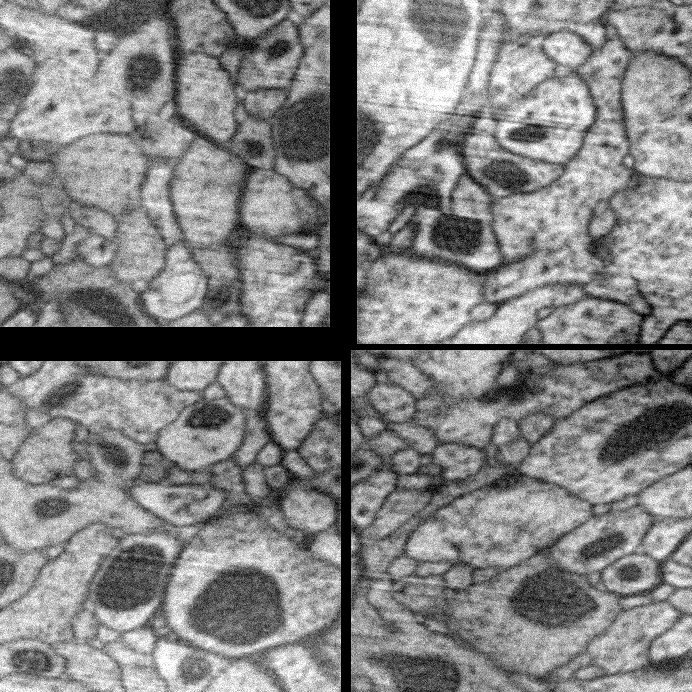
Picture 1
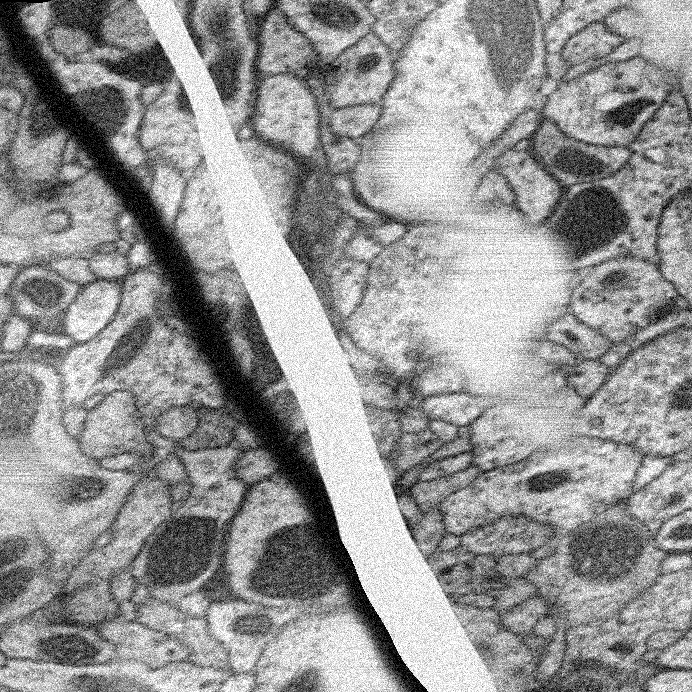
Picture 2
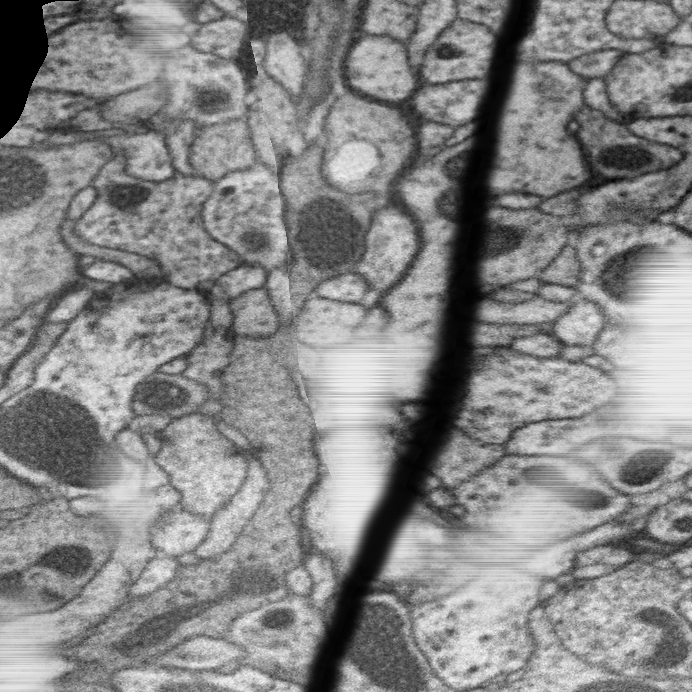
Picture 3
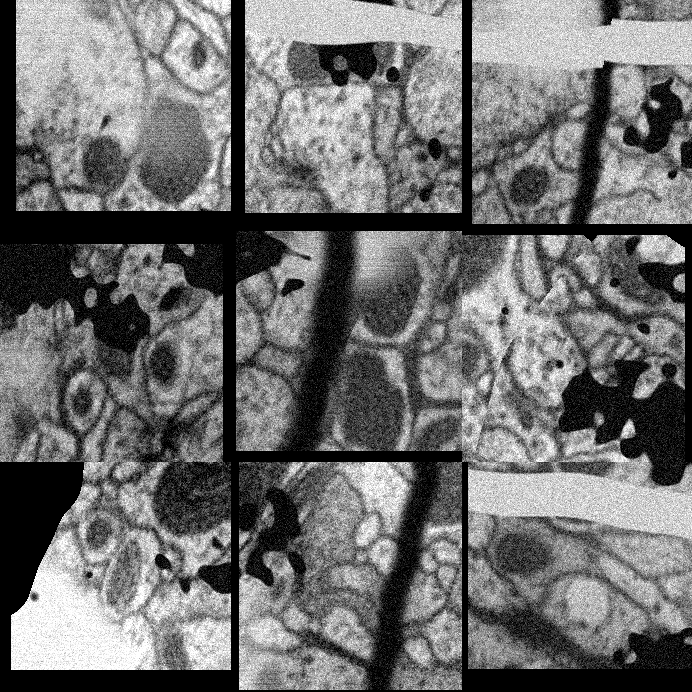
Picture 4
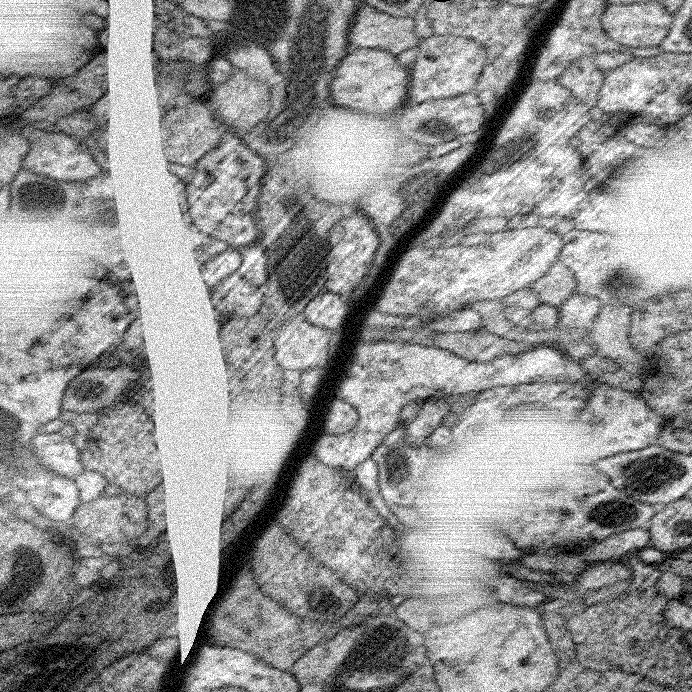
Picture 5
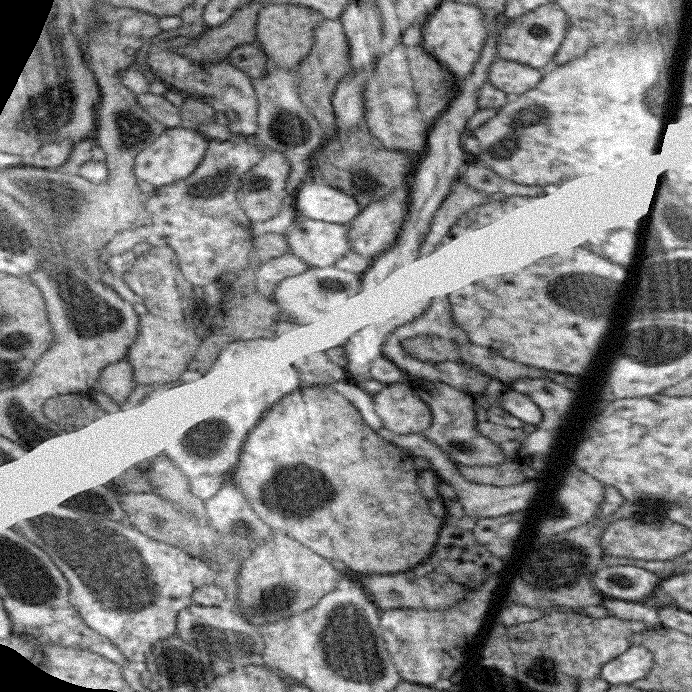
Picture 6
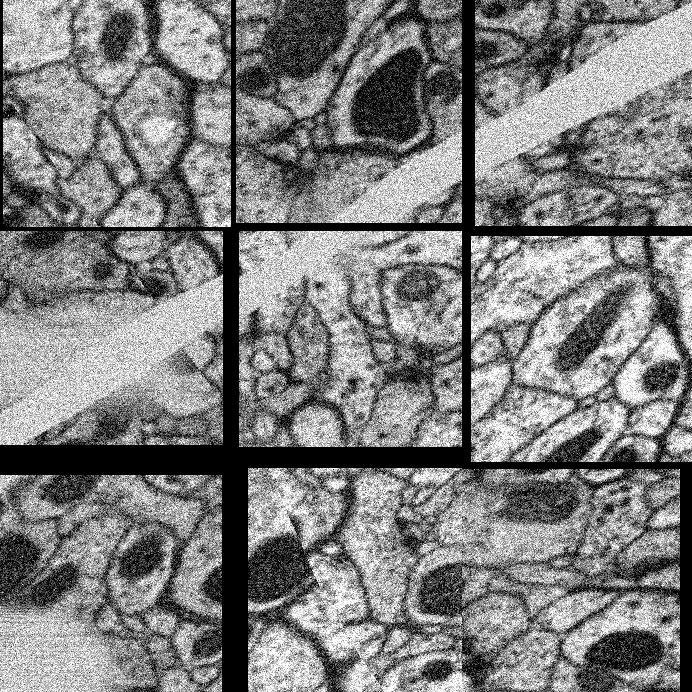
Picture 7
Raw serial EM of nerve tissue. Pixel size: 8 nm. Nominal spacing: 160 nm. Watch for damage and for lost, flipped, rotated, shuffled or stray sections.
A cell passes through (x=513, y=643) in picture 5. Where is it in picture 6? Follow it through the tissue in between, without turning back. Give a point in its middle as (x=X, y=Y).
(x=427, y=647)

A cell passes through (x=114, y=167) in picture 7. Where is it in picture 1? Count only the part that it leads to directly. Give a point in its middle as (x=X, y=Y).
(x=156, y=196)

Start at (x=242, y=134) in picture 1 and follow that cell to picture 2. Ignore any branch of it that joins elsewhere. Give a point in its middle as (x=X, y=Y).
(x=343, y=154)

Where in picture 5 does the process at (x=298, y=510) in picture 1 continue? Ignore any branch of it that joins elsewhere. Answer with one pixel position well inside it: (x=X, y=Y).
(x=337, y=417)

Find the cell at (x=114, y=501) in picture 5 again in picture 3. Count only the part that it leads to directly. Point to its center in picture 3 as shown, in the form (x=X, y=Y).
(x=176, y=534)

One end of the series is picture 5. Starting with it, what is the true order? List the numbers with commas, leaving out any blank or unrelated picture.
5, 3, 4, 6, 2, 1, 7

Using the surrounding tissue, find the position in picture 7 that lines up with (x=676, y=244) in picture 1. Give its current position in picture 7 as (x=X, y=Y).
(x=673, y=134)

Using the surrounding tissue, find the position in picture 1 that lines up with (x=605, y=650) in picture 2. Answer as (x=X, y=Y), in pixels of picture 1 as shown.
(x=549, y=685)

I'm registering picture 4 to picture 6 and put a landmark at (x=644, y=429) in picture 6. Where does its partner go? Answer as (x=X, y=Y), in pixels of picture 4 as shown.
(x=269, y=426)

